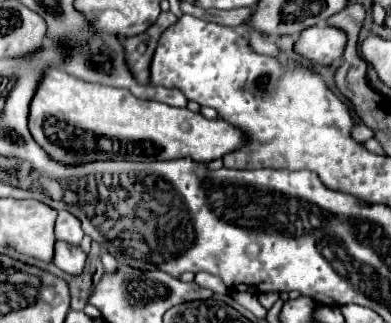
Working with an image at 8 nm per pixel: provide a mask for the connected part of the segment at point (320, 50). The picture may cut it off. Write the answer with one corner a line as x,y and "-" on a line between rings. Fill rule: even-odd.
313,26
301,32
299,40
295,42
295,52
321,66
327,66
343,56
345,44
347,44
347,36
339,28

